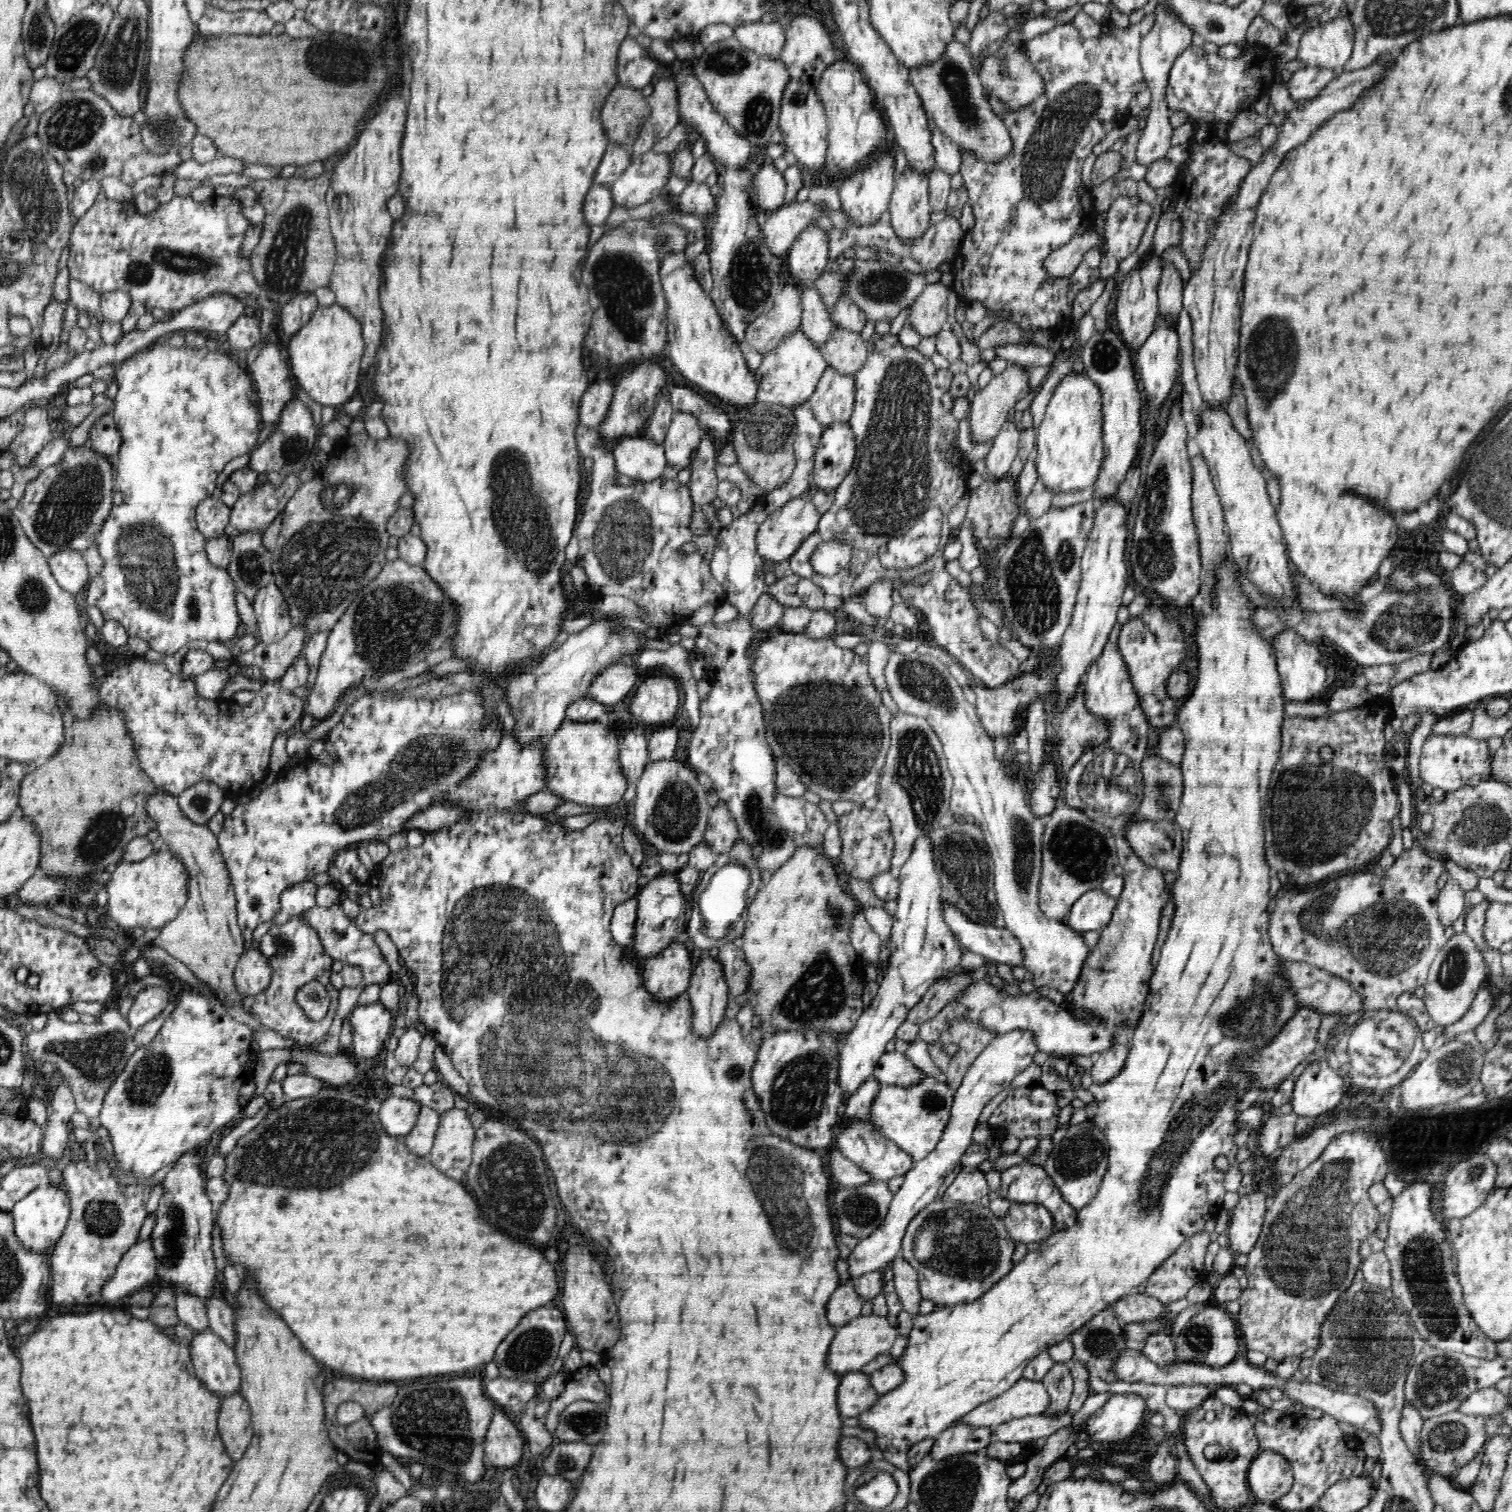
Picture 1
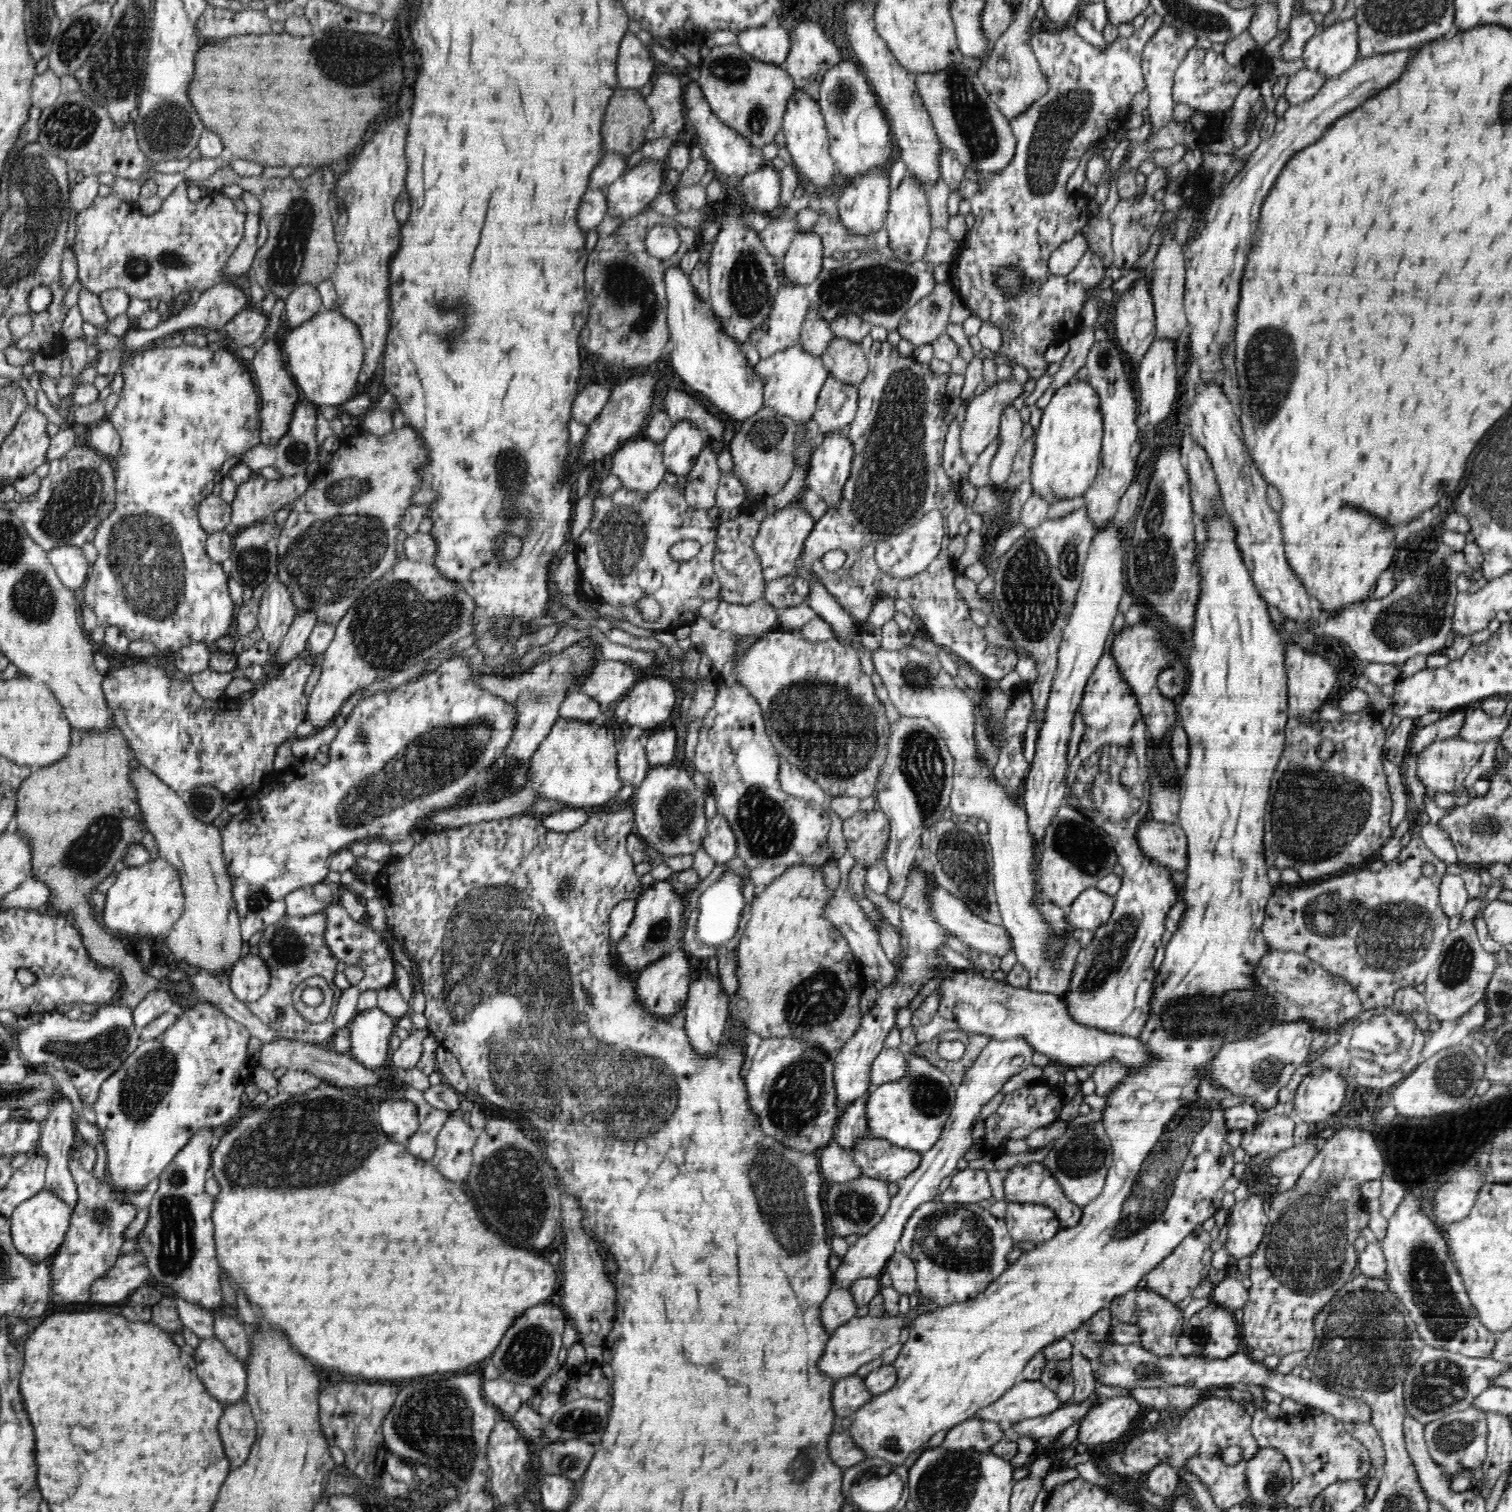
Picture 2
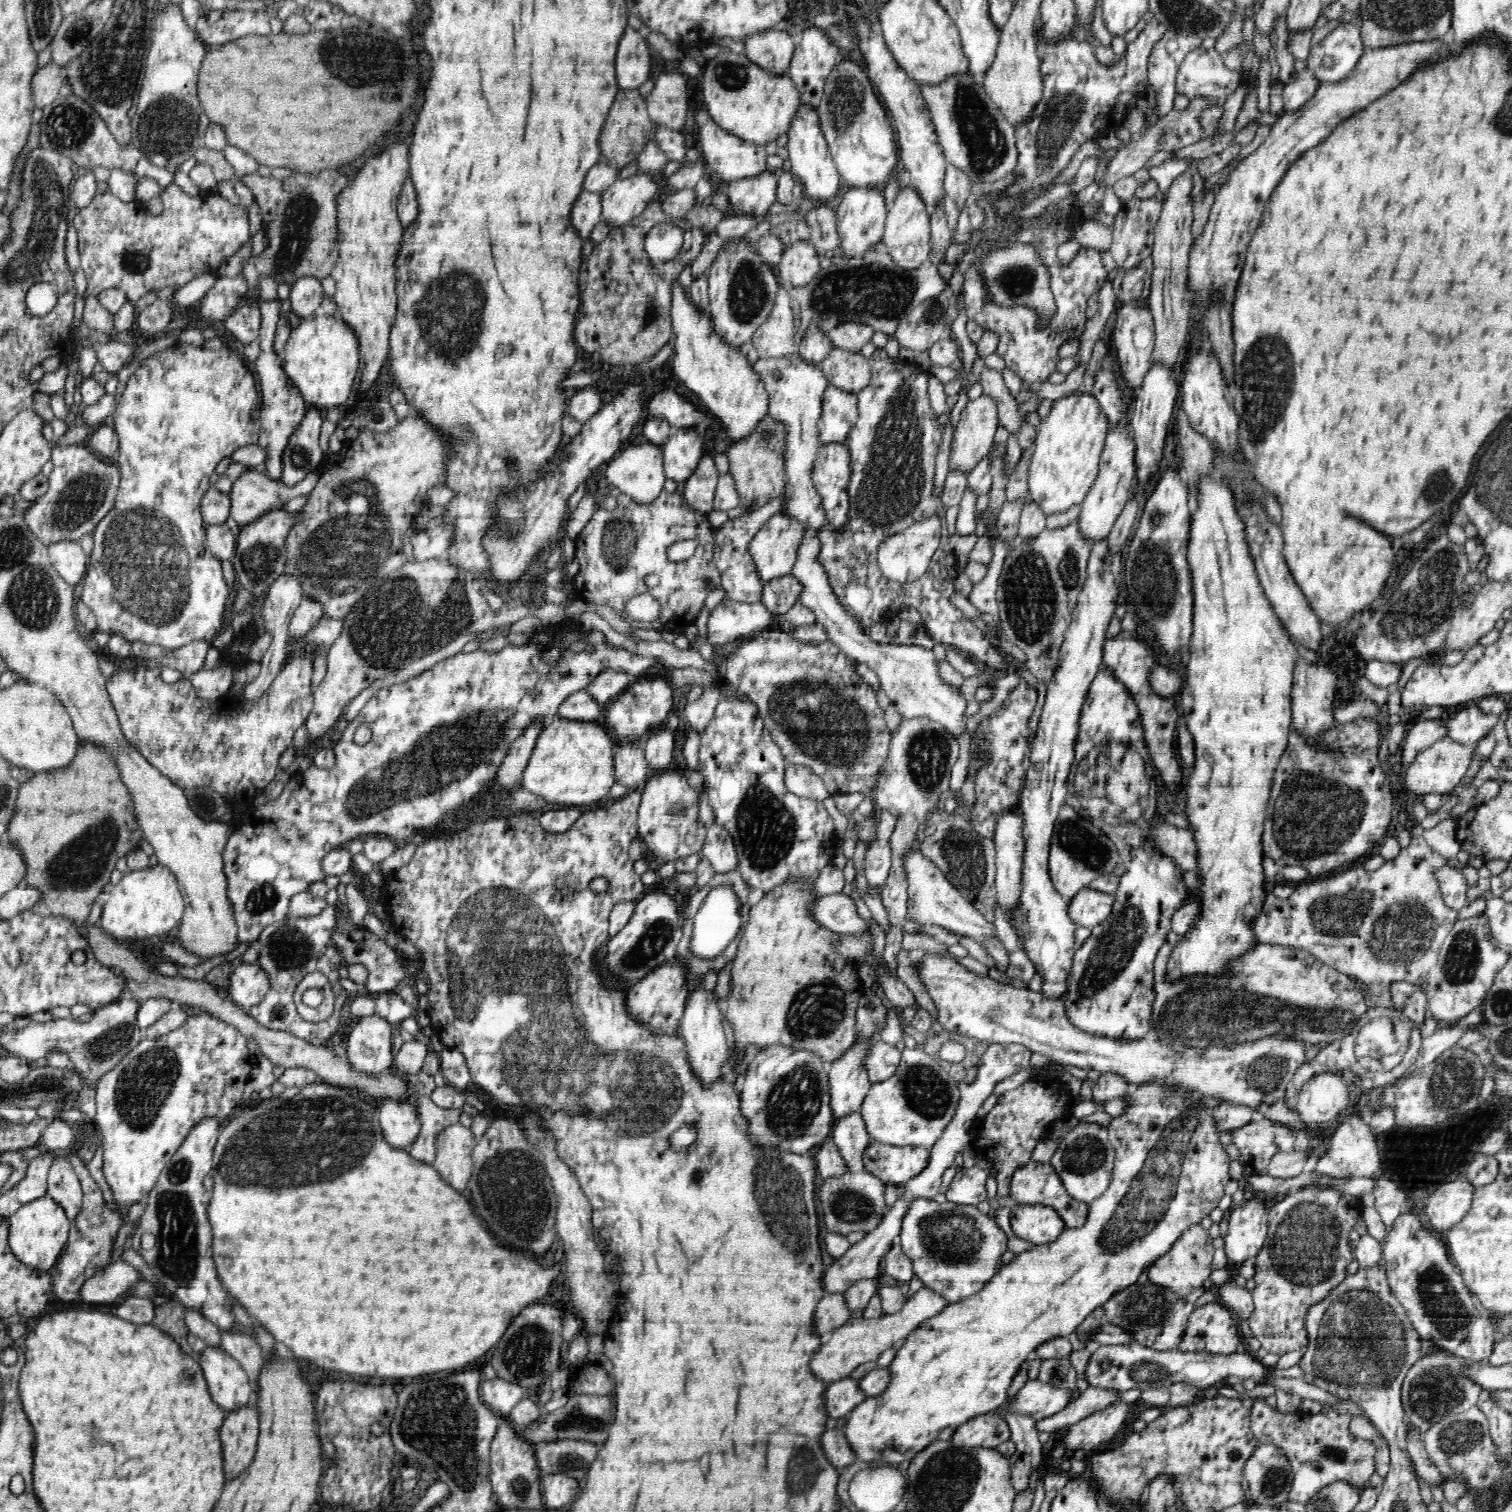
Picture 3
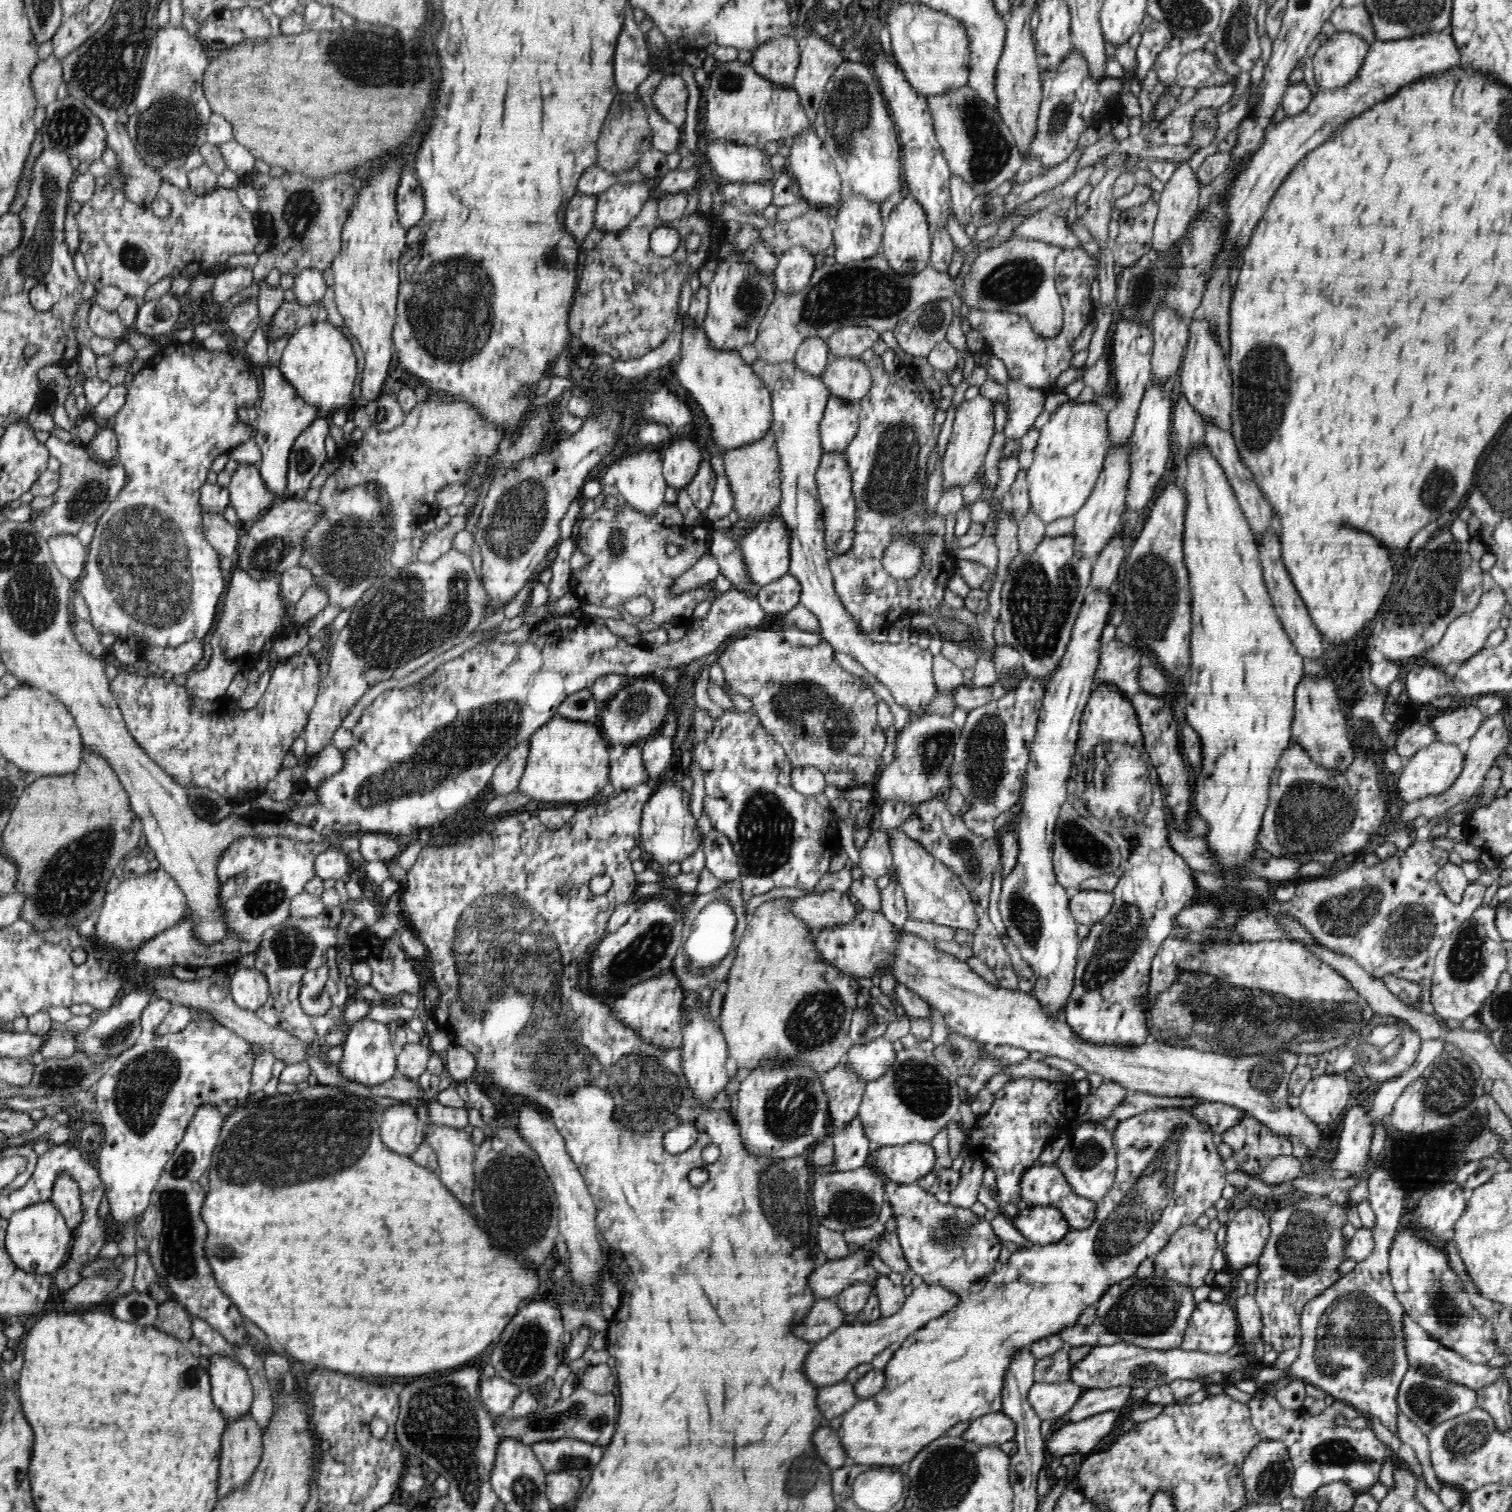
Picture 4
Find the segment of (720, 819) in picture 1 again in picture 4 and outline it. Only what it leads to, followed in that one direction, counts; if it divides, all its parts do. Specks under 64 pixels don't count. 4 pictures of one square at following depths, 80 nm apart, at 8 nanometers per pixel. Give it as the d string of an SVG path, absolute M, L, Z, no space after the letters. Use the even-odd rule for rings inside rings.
M710 830L705 836L705 866L721 882L734 881L740 878L739 858L732 843L718 830Z

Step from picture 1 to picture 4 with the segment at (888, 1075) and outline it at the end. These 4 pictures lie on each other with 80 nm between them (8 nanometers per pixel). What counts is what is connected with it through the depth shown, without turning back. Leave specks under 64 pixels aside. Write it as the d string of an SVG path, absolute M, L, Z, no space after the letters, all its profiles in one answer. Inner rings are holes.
M884 1037L874 1038L868 1044L852 1045L844 1057L846 1067L865 1081L872 1082L886 1074L896 1061L897 1051Z

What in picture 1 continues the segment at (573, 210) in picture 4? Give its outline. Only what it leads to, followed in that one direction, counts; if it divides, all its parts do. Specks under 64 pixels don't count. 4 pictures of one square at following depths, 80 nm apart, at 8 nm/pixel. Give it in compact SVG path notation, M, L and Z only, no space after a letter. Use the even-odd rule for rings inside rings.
M593 183L582 206L584 223L589 227L606 224L613 206L614 201L612 200L610 185Z

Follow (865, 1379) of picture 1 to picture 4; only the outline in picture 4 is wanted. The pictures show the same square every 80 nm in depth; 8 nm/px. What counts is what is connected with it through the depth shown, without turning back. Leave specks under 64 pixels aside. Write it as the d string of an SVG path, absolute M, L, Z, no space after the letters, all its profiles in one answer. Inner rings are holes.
M848 1380L834 1385L820 1387L818 1392L818 1406L824 1414L824 1418L832 1419L843 1415L859 1402L854 1385Z

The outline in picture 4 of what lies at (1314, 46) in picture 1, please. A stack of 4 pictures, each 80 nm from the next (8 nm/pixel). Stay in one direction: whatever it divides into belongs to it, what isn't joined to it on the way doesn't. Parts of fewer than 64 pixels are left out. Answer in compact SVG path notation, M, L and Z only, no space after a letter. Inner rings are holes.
M1336 31L1318 48L1312 58L1314 77L1320 89L1342 89L1355 80L1369 44L1348 31Z

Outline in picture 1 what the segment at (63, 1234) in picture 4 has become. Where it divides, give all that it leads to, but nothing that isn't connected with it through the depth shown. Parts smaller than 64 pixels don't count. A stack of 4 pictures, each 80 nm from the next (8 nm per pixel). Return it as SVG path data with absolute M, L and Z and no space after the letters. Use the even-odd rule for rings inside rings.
M45 1181L16 1202L10 1213L14 1221L14 1233L21 1248L26 1248L29 1252L44 1253L49 1252L63 1236L71 1213L71 1204L64 1187Z

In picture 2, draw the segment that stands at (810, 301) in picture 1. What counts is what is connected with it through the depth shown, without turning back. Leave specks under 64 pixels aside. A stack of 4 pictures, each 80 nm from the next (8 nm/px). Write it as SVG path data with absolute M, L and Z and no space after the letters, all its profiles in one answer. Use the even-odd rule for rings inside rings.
M816 309L810 310L801 328L800 343L804 350L812 356L821 358L833 338L834 333L832 333L828 321L820 317L820 313L816 312Z

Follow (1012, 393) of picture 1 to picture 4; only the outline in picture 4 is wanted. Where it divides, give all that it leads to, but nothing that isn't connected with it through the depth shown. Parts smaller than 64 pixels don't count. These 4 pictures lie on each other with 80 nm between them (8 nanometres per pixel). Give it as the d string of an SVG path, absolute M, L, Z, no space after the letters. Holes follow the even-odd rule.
M978 394L975 398L962 402L955 411L956 419L954 420L952 440L950 440L942 459L944 488L950 488L952 484L960 484L964 488L972 482L979 468L985 464L984 457L995 433L994 407L989 398Z

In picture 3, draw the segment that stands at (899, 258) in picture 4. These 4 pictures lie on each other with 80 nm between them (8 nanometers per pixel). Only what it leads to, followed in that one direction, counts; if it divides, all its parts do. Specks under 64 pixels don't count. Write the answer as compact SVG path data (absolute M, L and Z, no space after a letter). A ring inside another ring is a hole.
M912 185L901 188L896 198L892 200L892 208L888 210L885 230L881 242L885 244L886 252L892 261L901 269L914 270L920 265L929 263L931 253L931 216L926 205Z

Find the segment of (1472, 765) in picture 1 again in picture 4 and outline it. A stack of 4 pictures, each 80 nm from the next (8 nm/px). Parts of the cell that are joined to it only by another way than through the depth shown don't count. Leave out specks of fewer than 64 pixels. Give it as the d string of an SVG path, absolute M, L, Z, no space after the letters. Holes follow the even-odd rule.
M1435 739L1432 744L1428 744L1428 746L1416 751L1412 758L1404 762L1403 768L1396 777L1399 796L1407 803L1410 803L1444 792L1456 782L1462 766L1464 766L1464 756L1458 749L1457 744L1445 743Z

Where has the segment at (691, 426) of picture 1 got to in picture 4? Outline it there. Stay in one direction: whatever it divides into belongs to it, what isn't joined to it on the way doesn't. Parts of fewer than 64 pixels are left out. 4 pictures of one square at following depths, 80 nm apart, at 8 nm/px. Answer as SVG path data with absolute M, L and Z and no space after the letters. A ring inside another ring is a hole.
M682 433L674 435L662 447L663 474L669 487L684 488L698 474L702 464L702 450Z

